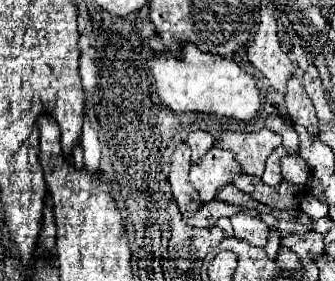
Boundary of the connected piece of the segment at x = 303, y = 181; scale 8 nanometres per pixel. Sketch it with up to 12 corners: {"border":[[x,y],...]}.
{"border":[[299,155],[281,159],[283,179],[305,187],[309,167]]}

